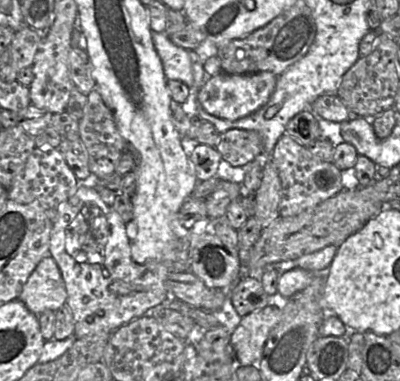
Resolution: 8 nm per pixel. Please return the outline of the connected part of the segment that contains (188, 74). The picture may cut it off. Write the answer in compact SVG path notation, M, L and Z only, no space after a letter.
M152 32L152 41L166 79L178 80L192 87L194 79L189 51L175 45L164 32Z

